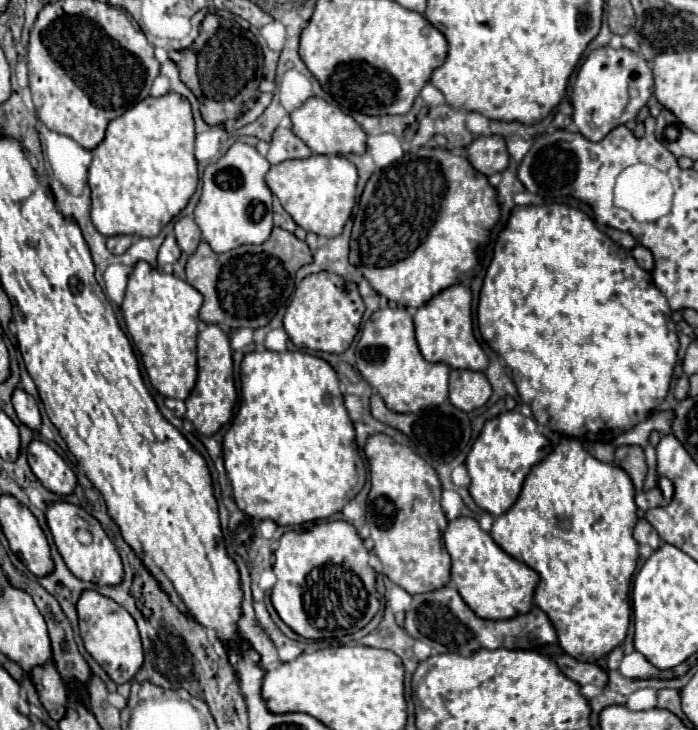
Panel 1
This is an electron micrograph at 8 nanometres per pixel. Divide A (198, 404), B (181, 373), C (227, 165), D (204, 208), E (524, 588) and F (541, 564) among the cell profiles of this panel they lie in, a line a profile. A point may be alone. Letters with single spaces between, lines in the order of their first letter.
A
B
C D
E
F

